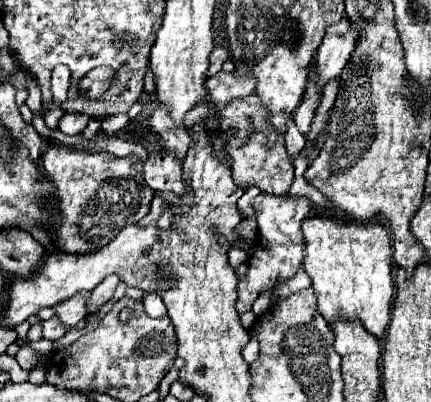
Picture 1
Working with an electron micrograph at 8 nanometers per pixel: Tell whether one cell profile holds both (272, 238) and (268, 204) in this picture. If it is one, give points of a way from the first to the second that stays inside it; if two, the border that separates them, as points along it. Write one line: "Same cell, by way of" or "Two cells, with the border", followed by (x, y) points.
Same cell, by way of (266, 221)

